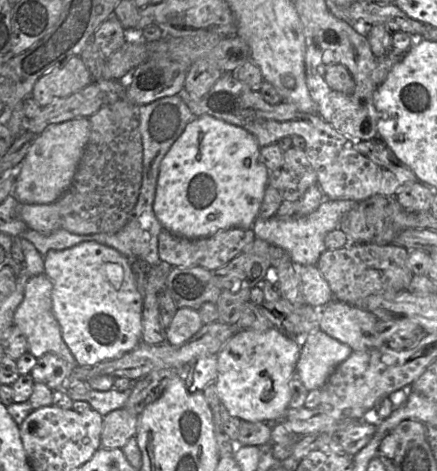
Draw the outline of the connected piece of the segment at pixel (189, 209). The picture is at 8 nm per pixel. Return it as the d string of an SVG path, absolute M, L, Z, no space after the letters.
M207 114L192 119L160 163L153 212L163 229L183 238L199 239L232 228L251 228L269 180L269 170L259 160L259 149L256 138L242 127Z

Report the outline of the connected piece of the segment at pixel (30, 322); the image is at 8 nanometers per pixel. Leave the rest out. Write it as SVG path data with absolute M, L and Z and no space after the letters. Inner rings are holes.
M43 273L29 277L25 286L24 297L14 314L14 326L26 335L28 352L36 359L46 353L54 353L64 359L74 369L73 355L62 339L60 325L52 309L52 284Z

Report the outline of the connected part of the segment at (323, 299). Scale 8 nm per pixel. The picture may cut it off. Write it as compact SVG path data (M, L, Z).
M316 265L298 266L306 304L321 309L334 299L330 286Z

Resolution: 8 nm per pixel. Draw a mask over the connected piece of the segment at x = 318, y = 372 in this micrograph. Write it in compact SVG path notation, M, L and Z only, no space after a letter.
M317 329L301 340L295 377L308 391L321 389L332 371L352 353L352 349Z

